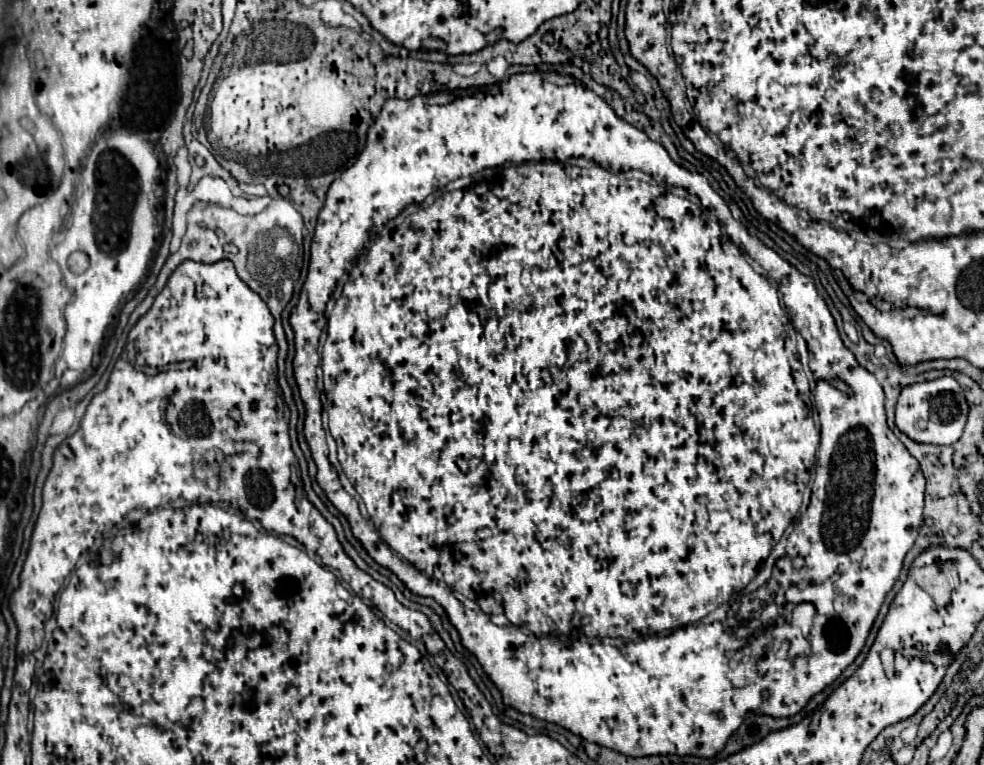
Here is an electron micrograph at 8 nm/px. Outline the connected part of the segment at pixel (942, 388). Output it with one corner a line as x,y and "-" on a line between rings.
942,376
932,382
920,382
904,388
896,404
896,426
920,444
954,444
966,426
968,404
956,378

